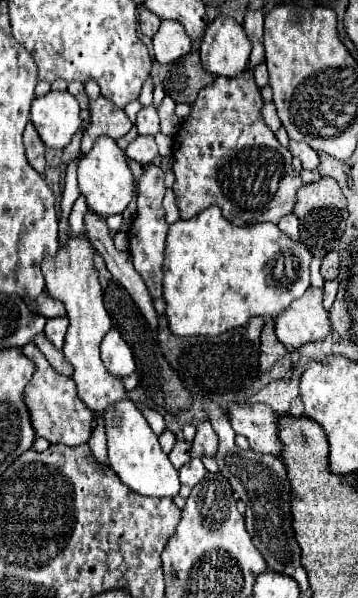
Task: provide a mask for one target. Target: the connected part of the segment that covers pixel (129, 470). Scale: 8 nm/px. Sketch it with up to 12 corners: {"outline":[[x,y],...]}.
{"outline":[[132,401],[106,409],[108,459],[132,491],[178,495],[180,481]]}

